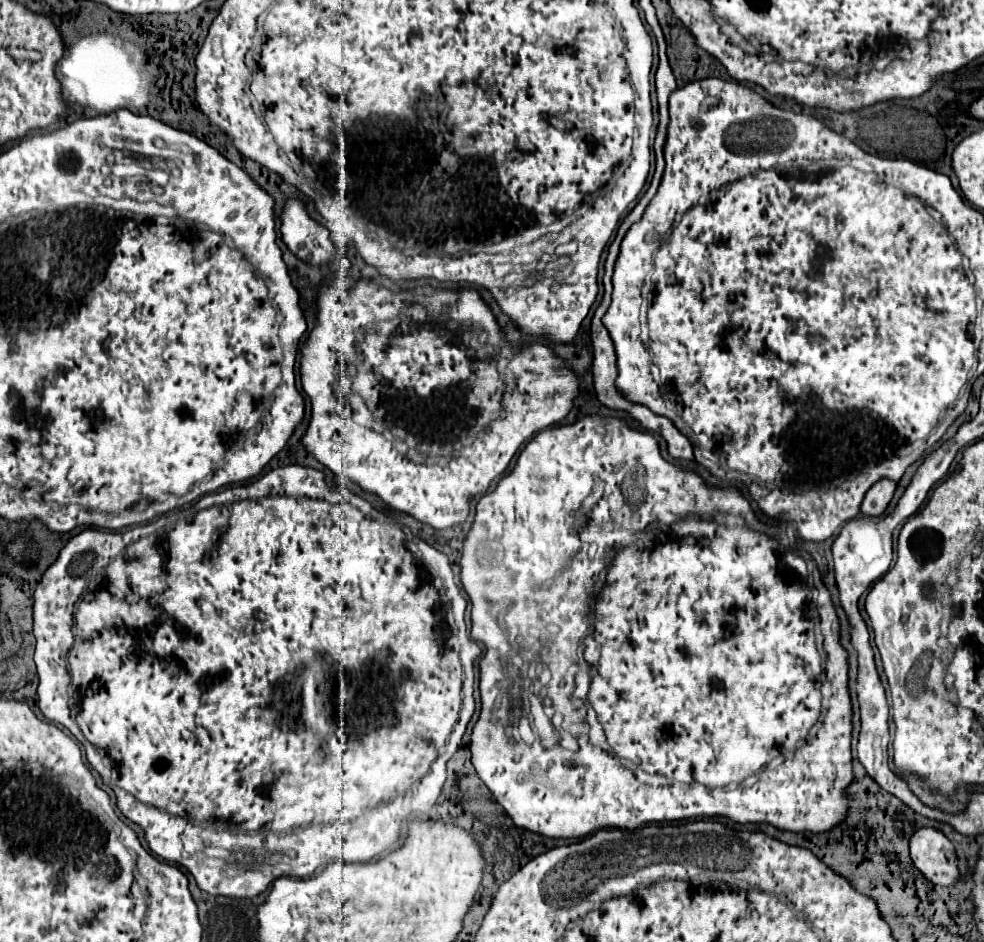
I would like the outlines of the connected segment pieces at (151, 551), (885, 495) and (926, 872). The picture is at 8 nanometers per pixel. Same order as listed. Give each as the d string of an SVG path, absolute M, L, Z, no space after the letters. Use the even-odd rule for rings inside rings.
M286 465L286 467L272 469L266 475L262 475L260 485L252 481L252 483L228 487L218 493L210 493L198 501L198 511L190 511L190 507L180 509L172 515L160 517L158 523L148 523L144 527L134 527L134 529L116 531L116 533L100 531L92 527L84 529L82 533L78 533L68 541L68 545L60 551L56 563L42 575L42 581L38 583L34 593L33 634L36 638L34 662L39 679L38 707L44 713L44 717L48 721L54 721L66 727L86 747L88 763L102 775L106 785L108 785L108 765L104 763L104 757L96 751L96 747L104 749L112 757L120 777L118 777L118 785L112 783L110 787L116 793L122 815L144 829L148 847L156 855L188 869L194 875L198 887L206 893L238 897L238 899L256 897L262 891L266 891L266 887L278 877L284 877L284 875L310 877L318 871L318 867L326 867L336 859L348 861L348 863L366 863L372 857L380 855L382 851L390 849L400 837L402 823L406 823L412 817L426 815L430 807L436 803L436 799L440 797L440 789L447 779L448 759L462 745L462 735L474 713L474 697L472 697L474 661L480 657L482 649L470 638L464 619L467 600L462 595L459 584L454 580L452 564L448 557L421 538L414 537L408 527L402 527L400 523L392 521L384 513L380 515L380 510L372 507L360 495L347 488L337 491L330 489L324 481L322 471L300 467L300 465ZM268 495L276 495L276 497L260 499ZM378 641L384 647L386 645L392 647L392 651L368 651L366 645L372 647ZM176 643L178 647L186 647L186 651L170 651L176 647ZM310 657L332 657L332 663L338 663L336 667L342 667L342 693L336 695L336 703L332 707L329 707L331 699L326 699L326 691L302 691L302 679L300 679L300 675L304 673L302 661L310 661ZM70 675L72 695L74 695L71 705L68 697ZM332 823L344 823L346 827L330 829L328 825ZM250 865L256 865L256 881L250 881Z
M880 479L876 481L866 497L864 497L864 503L862 503L862 513L864 515L882 515L884 509L888 507L890 499L894 497L894 491L896 491L896 483L892 483L890 479Z
M920 827L910 837L910 859L916 869L934 885L950 887L958 881L956 853L950 839L934 829Z

